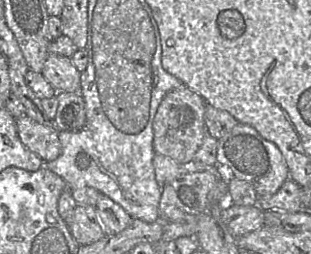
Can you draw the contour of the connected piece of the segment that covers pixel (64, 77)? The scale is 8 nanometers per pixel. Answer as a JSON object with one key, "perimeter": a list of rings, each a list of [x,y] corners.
{"perimeter":[[[49,53],[41,74],[57,91],[80,92],[81,72],[68,57]]]}

